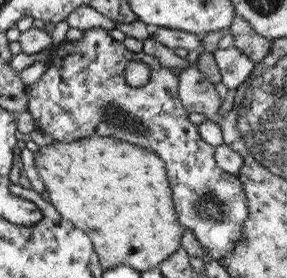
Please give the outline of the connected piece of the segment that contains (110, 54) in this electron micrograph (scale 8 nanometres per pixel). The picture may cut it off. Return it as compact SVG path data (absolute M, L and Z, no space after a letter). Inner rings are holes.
M102 27L86 29L86 31L82 33L82 38L80 38L80 40L76 40L76 42L63 41L57 48L54 48L53 54L45 60L45 64L47 65L47 69L44 73L42 73L40 78L34 83L25 86L27 102L25 111L34 119L36 128L42 130L42 132L45 132L46 134L50 134L54 141L70 142L76 139L98 135L102 137L118 138L118 140L124 140L124 142L136 144L136 146L140 146L140 148L148 148L148 150L152 150L152 152L154 152L156 156L160 156L160 160L164 162L164 168L166 168L166 180L168 180L170 190L172 190L174 212L176 212L176 218L178 218L181 228L192 232L192 236L200 242L203 252L208 252L208 256L212 258L212 261L217 262L218 260L222 260L224 256L228 256L228 254L232 252L232 248L234 244L236 244L236 240L240 240L243 230L242 224L244 224L244 220L248 218L248 205L246 205L244 190L241 187L240 179L237 175L225 173L218 168L213 155L215 147L199 138L198 129L196 128L197 125L188 121L187 108L181 104L180 100L177 75L172 72L171 68L163 67L159 63L159 60L156 60L154 56L149 56L142 52L130 52L130 50L126 50L121 42L112 40L106 29L103 29ZM130 60L140 60L144 62L144 64L148 65L149 78L145 85L134 88L124 83L123 70Z

